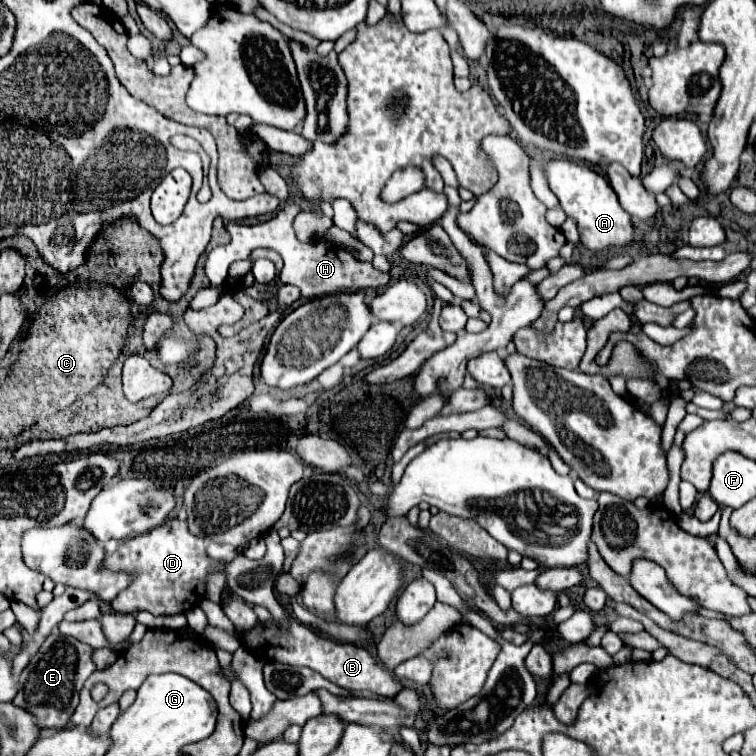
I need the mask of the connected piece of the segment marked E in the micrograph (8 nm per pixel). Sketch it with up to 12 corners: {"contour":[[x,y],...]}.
{"contour":[[45,638],[19,678],[13,704],[43,728],[63,728],[93,648]]}

